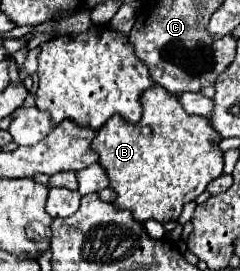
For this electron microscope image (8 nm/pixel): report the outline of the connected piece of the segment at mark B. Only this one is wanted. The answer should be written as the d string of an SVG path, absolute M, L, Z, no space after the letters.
M161 85L149 87L149 91L141 95L141 103L143 115L139 123L129 125L121 115L113 115L97 131L91 147L99 153L99 163L111 179L111 189L117 193L115 205L119 209L133 211L133 217L141 223L147 219L157 219L159 223L177 221L183 205L195 201L205 191L207 183L223 173L223 151L217 147L221 137L217 137L217 131L209 125L207 117L185 113L185 109L177 105L177 95L165 91Z

